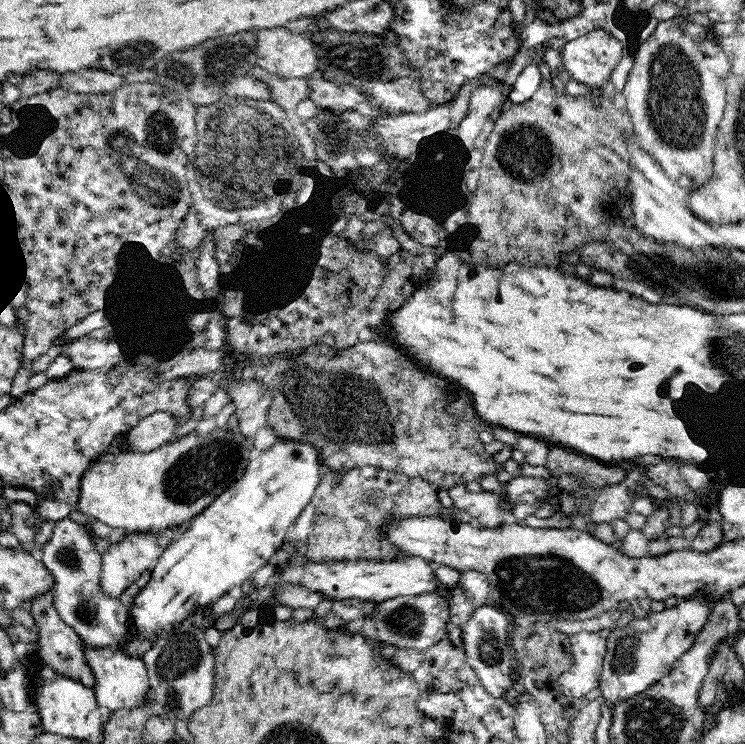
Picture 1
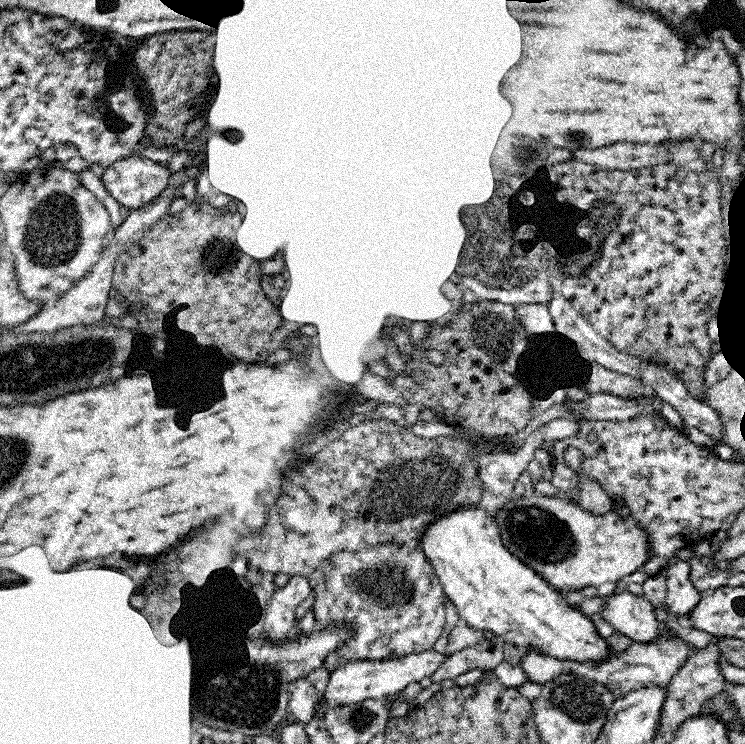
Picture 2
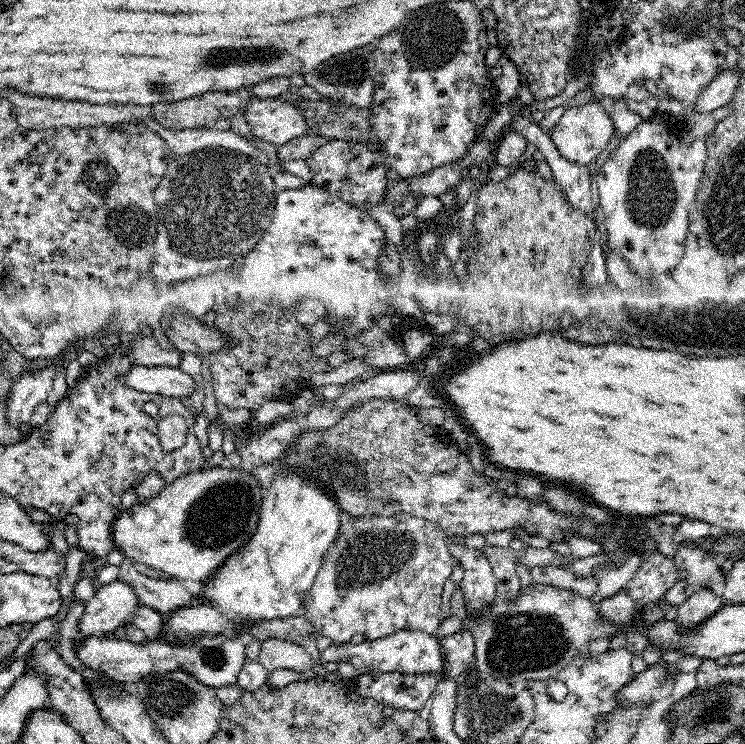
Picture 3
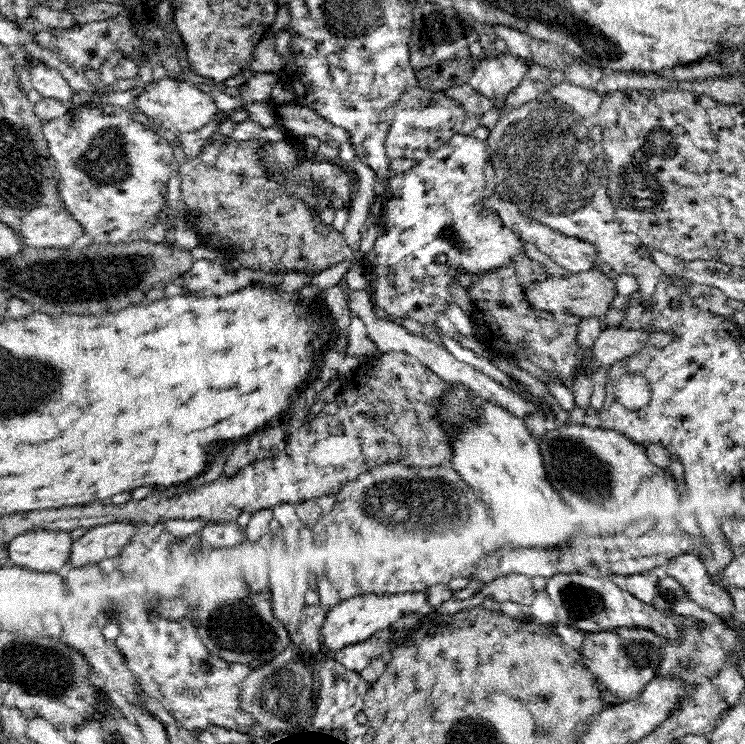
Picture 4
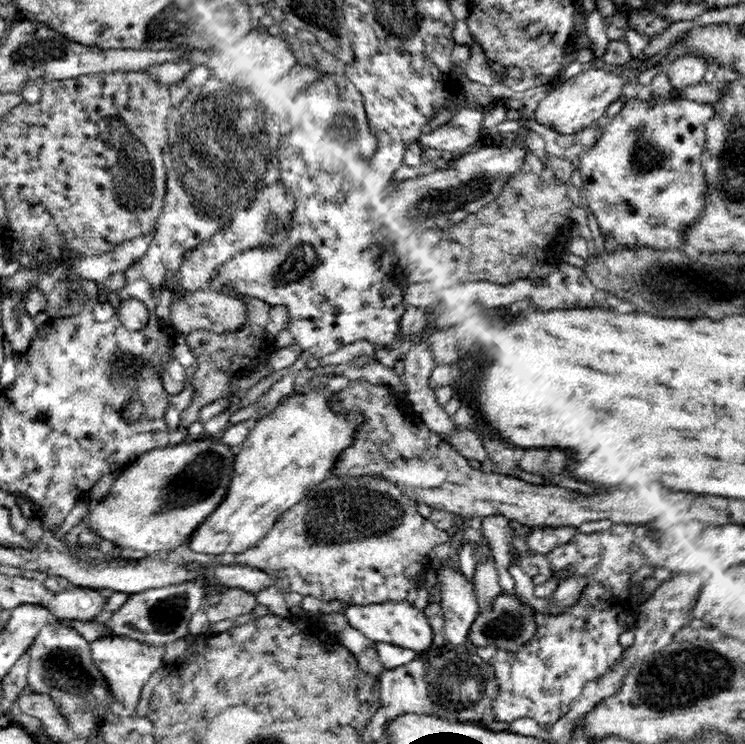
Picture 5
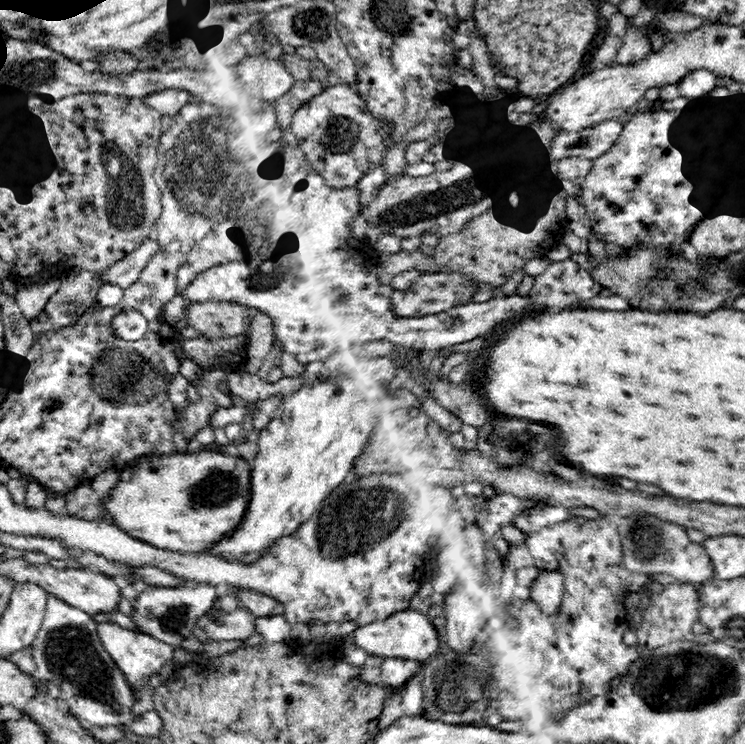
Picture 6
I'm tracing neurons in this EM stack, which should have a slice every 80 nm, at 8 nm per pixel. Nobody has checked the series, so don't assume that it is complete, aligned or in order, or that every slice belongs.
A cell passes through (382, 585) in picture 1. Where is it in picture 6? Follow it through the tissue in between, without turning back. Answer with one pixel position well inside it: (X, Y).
(408, 634)

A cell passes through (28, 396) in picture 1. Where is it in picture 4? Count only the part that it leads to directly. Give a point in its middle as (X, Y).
(708, 404)

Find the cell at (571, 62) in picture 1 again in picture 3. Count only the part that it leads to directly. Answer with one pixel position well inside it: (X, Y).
(582, 136)

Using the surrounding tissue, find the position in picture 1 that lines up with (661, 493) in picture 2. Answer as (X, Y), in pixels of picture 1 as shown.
(77, 439)

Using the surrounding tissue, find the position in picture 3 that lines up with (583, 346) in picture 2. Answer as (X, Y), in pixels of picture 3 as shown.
(146, 312)

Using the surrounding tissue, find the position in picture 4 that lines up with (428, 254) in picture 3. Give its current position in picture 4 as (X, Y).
(358, 196)

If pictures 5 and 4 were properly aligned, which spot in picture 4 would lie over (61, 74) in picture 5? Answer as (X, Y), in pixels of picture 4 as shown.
(700, 87)

